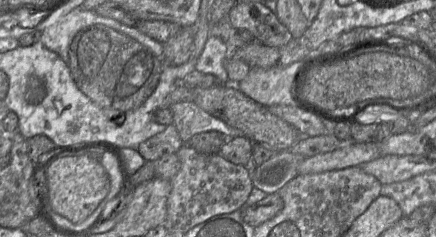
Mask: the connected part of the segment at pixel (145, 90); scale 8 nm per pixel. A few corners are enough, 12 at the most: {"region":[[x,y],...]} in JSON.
{"region":[[82,27],[63,61],[119,124],[163,70],[135,39]]}

